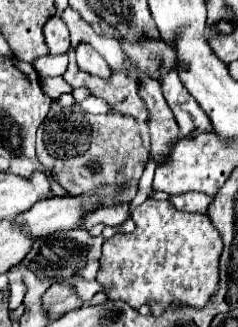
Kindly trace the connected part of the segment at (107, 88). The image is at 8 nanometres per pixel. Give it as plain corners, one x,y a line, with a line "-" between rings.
70,46
66,55
68,57
68,68
66,68
62,78
72,88
78,88
78,86
90,88
94,96
104,98
110,104
110,112
120,112
120,114
134,116
134,120
138,120
138,126
142,130
144,148
150,150
148,108
138,94
138,88
140,88
138,76
132,74
132,72
126,72
126,70
112,70
108,80
98,78
98,76
90,76
88,72
78,68
74,48

